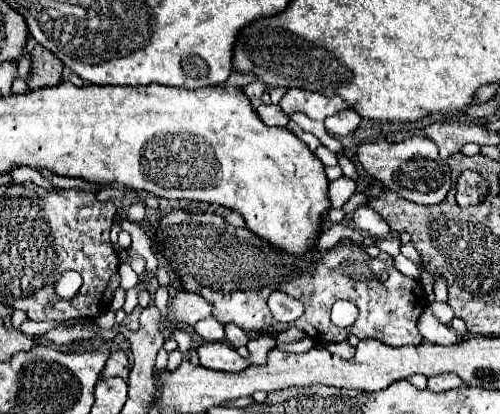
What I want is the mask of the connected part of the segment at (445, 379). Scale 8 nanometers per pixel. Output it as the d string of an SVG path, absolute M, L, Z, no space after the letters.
M439 374L439 376L433 376L429 378L429 384L427 388L433 390L433 392L445 392L445 390L453 390L453 388L461 388L463 386L463 380L455 374Z

